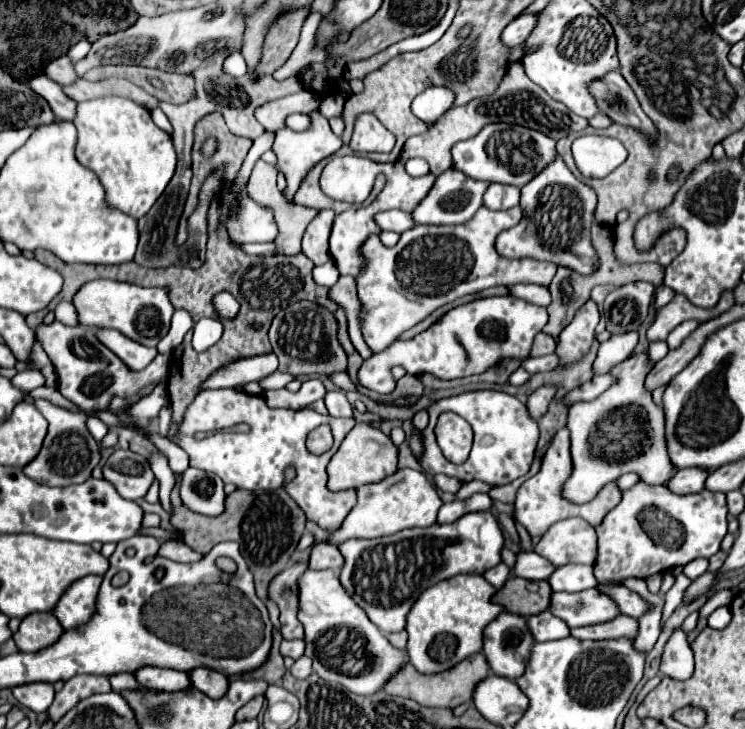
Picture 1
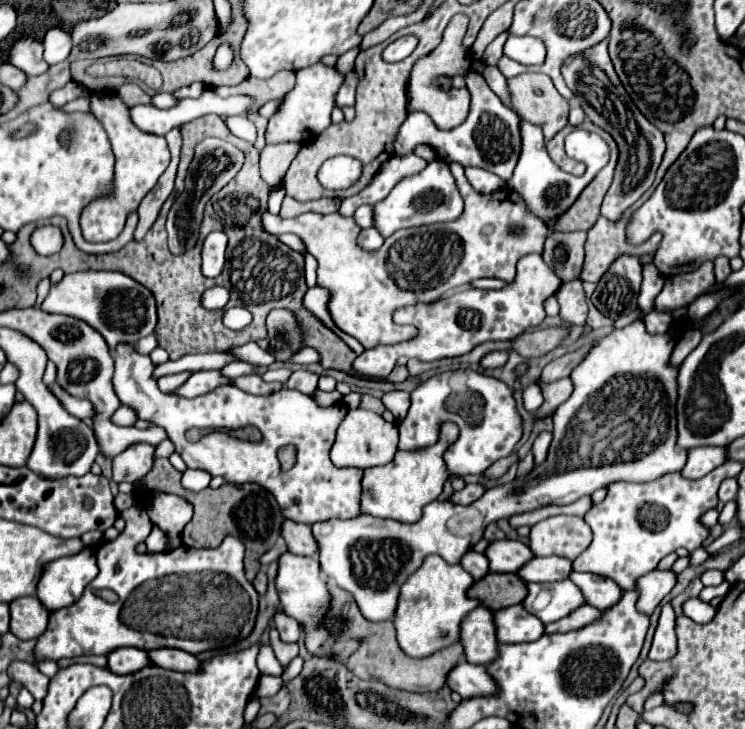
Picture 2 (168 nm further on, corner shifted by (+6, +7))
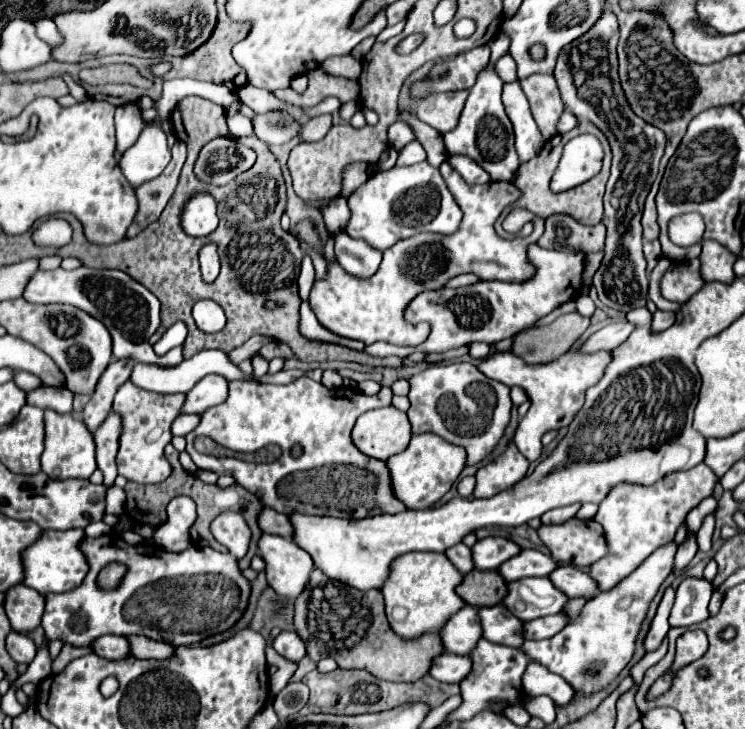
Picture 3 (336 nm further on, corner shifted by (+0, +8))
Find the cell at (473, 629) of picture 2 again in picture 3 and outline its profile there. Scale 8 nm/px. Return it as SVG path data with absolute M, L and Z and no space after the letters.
M463 606L459 612L455 612L447 624L439 630L439 636L443 640L443 648L453 654L467 656L477 640L481 638L481 624L477 618L477 608Z

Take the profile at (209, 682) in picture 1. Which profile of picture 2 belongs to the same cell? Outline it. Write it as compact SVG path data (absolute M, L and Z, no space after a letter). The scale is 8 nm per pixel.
M155 649L149 651L149 657L155 665L181 673L189 673L189 671L195 673L197 669L201 669L201 661L195 655L189 655L181 649Z

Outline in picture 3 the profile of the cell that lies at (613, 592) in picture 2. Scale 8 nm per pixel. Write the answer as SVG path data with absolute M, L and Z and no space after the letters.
M557 566L549 580L569 598L593 598L597 592L595 580L575 566Z

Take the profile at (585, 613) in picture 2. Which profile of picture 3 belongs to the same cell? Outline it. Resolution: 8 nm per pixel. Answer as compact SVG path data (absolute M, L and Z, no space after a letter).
M563 612L553 614L553 616L535 618L535 620L529 620L529 622L523 622L523 636L525 636L525 640L551 638L557 632L561 632L565 624L567 624L567 618L565 618Z

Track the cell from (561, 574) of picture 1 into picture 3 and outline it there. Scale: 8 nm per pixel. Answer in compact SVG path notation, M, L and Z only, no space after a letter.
M527 548L527 550L521 550L519 556L505 560L505 564L501 564L499 568L499 574L507 582L513 582L513 580L529 578L529 576L549 576L555 570L555 566L557 562L551 556L539 550Z

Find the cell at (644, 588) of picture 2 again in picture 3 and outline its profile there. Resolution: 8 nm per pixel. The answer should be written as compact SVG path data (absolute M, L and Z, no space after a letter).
M689 532L687 538L685 538L685 542L679 546L679 550L675 554L675 566L673 566L673 570L683 570L691 562L691 558L695 556L695 552L697 552L697 534Z

